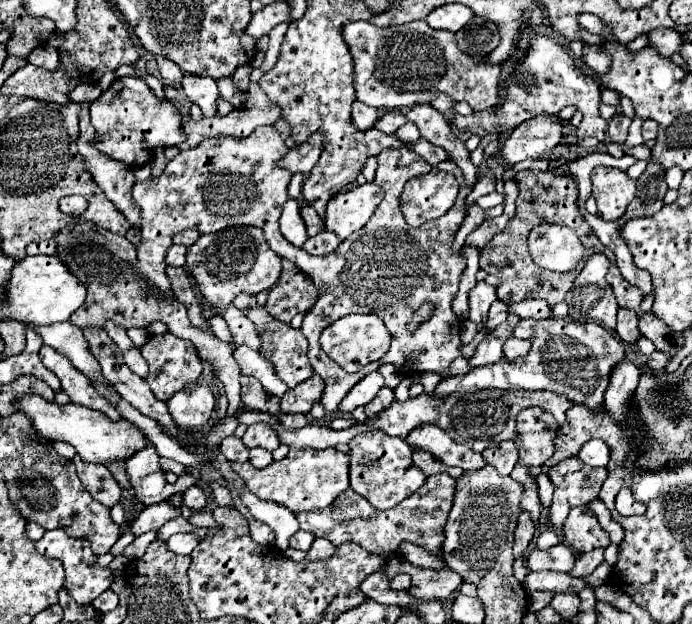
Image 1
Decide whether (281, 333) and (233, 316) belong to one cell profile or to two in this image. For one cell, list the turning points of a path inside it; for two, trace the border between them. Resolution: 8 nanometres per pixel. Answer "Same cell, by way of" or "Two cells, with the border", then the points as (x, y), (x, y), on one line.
Two cells, with the border (232, 304), (241, 309), (241, 312), (244, 312), (245, 316), (248, 316), (253, 321), (261, 337), (260, 351)

